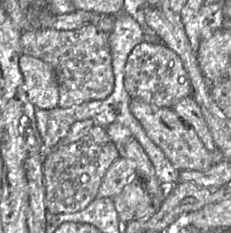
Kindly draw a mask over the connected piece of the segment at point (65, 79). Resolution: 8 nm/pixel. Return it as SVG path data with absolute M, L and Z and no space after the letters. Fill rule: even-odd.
M92 23L74 30L55 30L30 26L21 35L22 55L29 55L50 64L55 72L58 89L58 107L70 108L85 101L107 98L114 90L115 77L108 33Z

